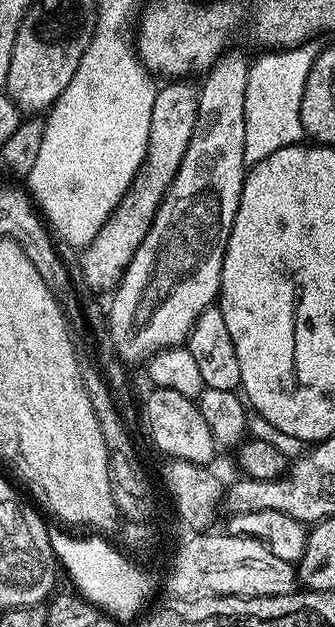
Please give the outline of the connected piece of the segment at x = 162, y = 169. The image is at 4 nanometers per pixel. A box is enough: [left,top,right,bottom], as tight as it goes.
[80,79,199,289]

